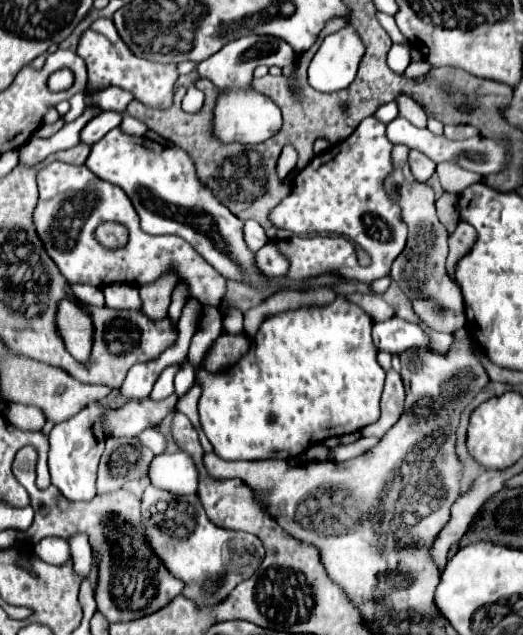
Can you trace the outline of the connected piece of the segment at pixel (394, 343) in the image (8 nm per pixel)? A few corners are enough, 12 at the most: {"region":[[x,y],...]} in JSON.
{"region":[[399,317],[375,323],[379,351],[429,347],[423,329]]}

